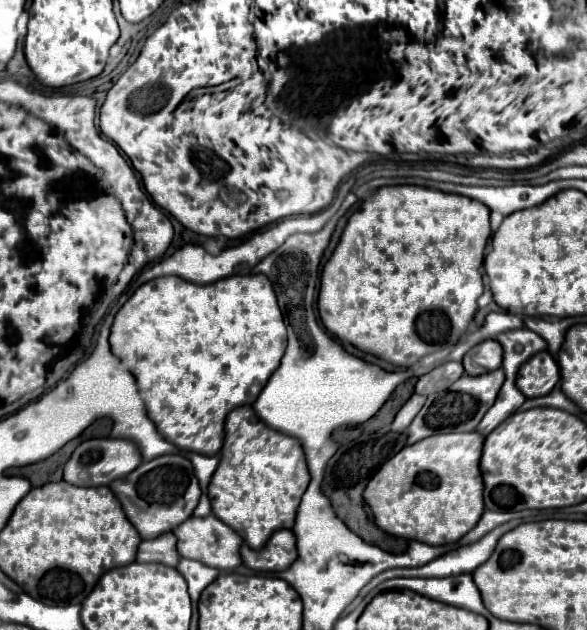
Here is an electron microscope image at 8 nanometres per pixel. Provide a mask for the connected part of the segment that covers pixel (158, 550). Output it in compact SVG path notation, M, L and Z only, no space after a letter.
M164 533L162 537L142 541L138 545L138 555L136 555L138 563L162 563L168 567L176 567L178 559L180 555L176 551L174 533Z

